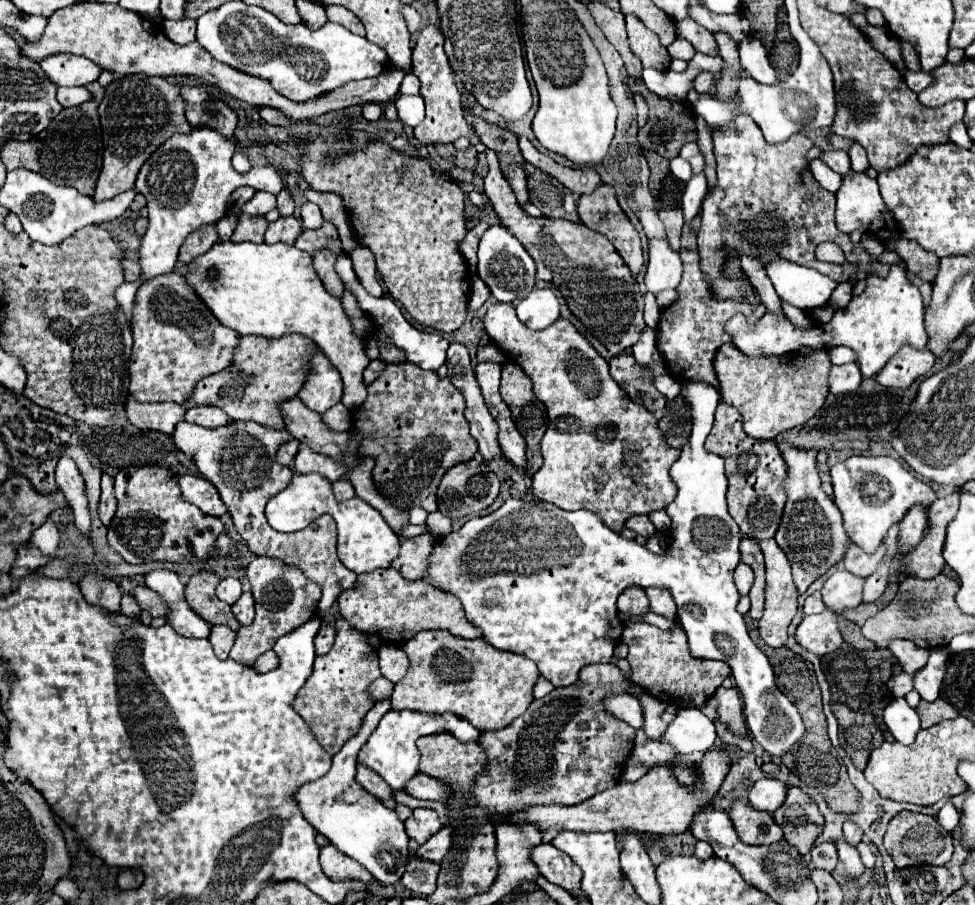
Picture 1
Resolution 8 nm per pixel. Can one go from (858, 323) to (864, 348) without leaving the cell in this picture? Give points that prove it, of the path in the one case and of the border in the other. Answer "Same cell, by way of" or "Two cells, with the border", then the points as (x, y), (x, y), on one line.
Same cell, by way of (869, 349)

